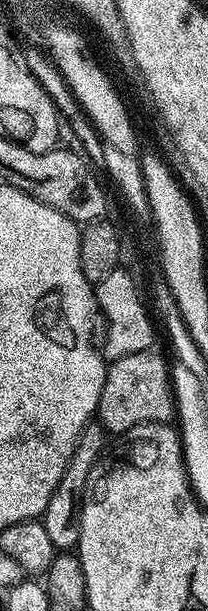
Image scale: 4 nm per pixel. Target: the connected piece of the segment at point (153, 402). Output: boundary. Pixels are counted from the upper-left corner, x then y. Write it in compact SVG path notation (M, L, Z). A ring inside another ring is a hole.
M157 351L132 353L112 362L105 370L103 391L95 414L101 428L110 434L120 435L148 421L172 422L175 417L175 400L170 370Z

